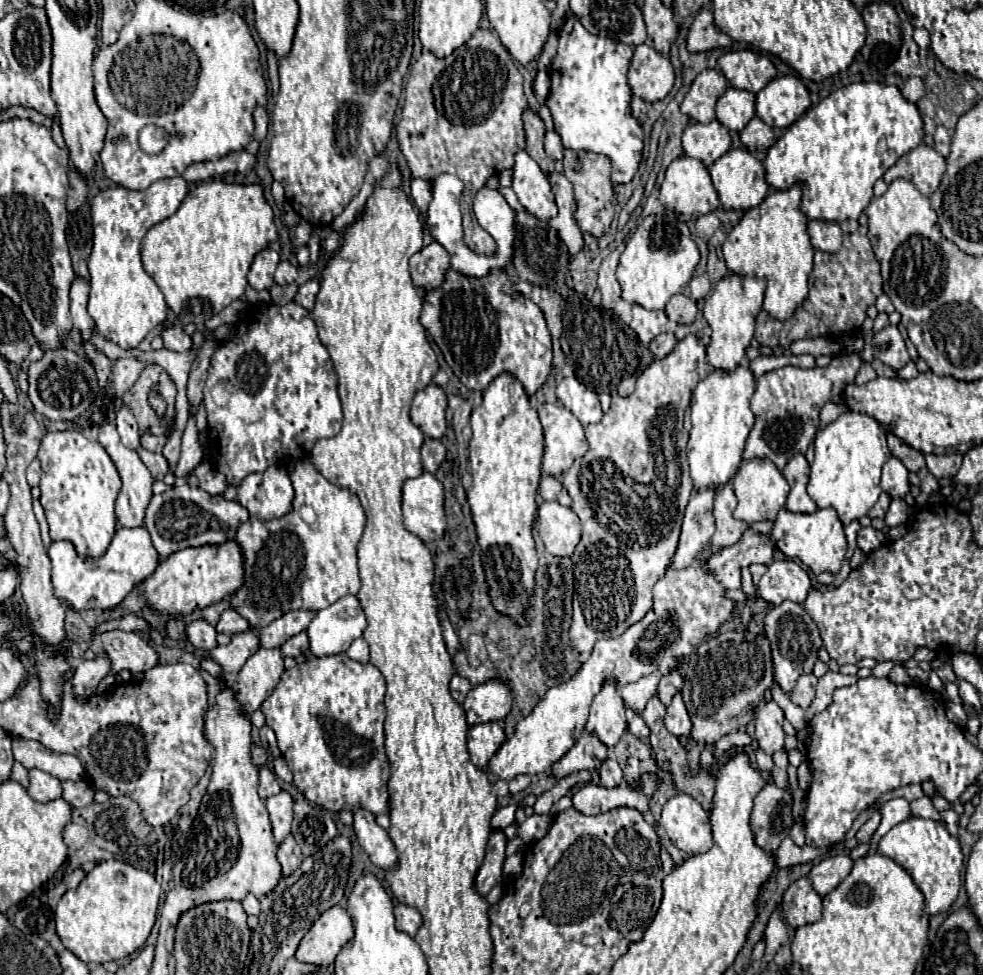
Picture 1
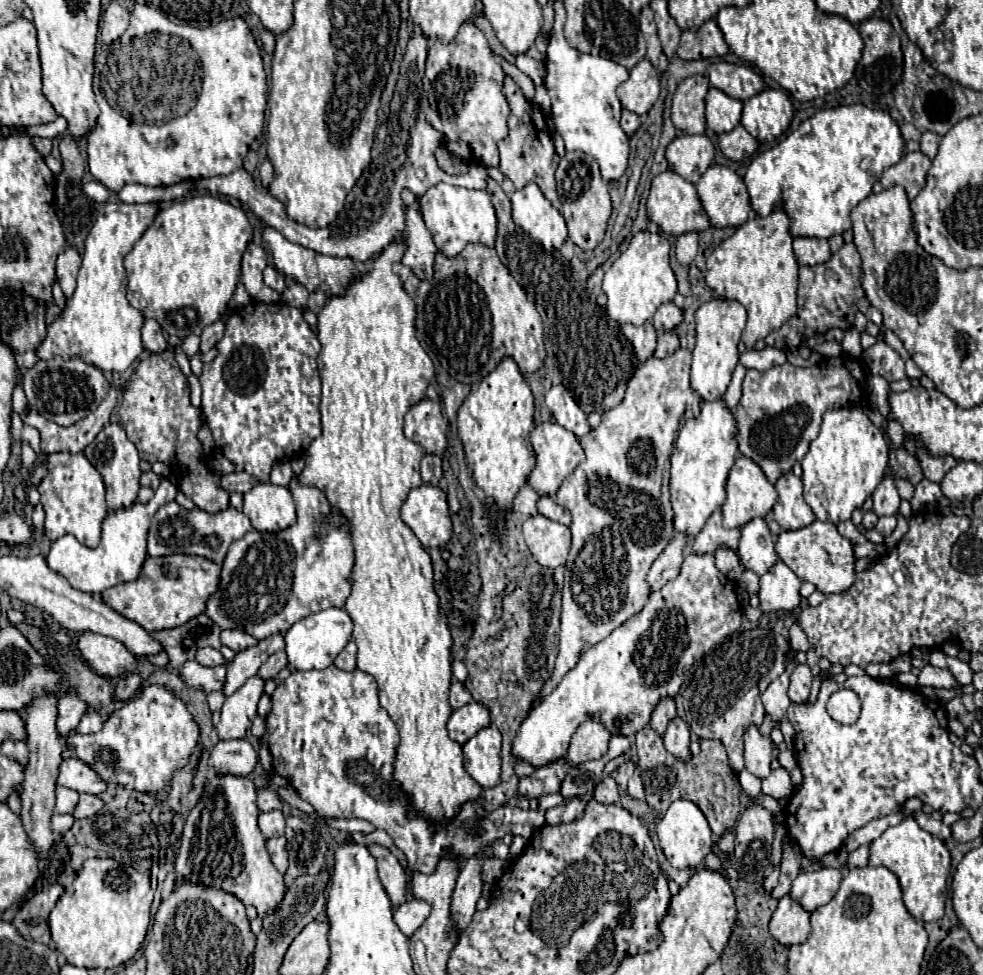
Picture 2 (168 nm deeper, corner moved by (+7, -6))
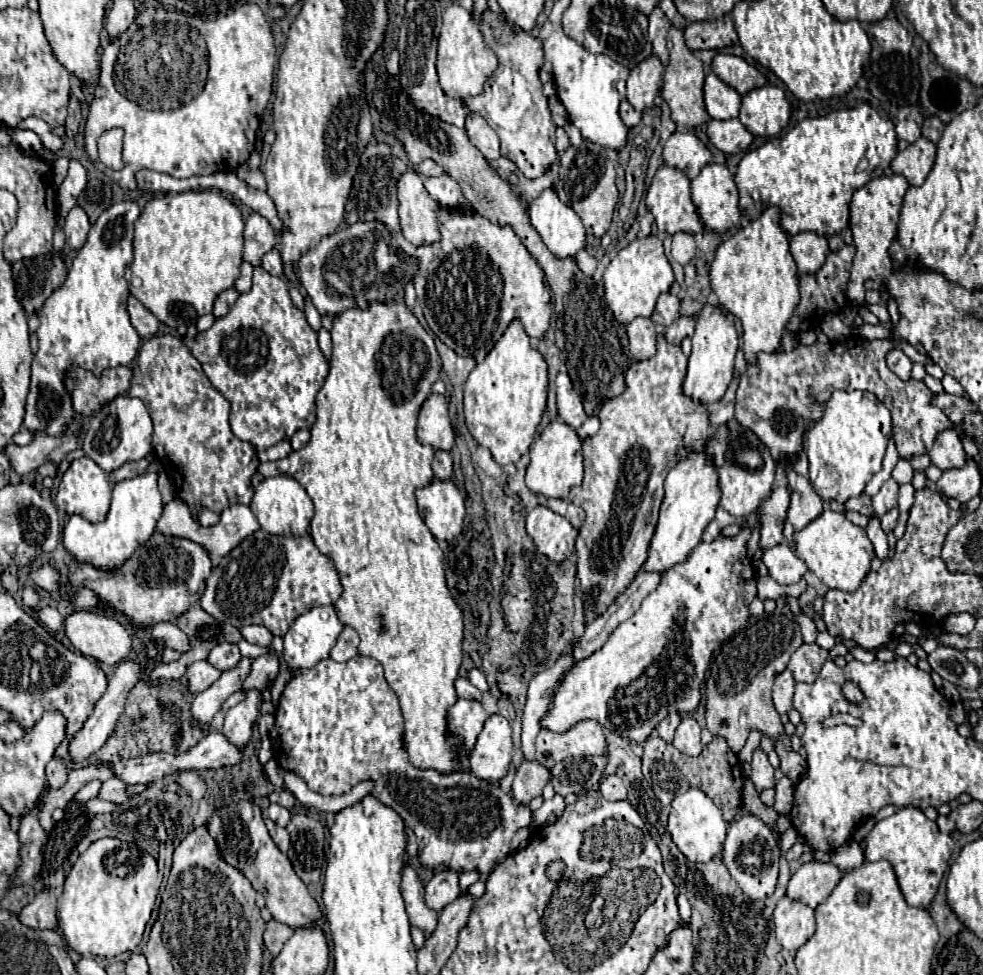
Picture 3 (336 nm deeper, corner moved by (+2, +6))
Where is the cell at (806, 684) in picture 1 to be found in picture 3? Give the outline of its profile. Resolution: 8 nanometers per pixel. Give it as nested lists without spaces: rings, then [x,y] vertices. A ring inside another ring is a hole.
[[[803,643],[789,661],[789,671],[793,673],[795,681],[803,681],[803,683],[813,683],[823,667],[823,663],[827,661],[827,651],[823,651],[819,645],[811,643]]]

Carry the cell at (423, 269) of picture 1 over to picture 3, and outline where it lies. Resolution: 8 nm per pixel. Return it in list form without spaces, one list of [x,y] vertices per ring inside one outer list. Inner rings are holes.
[[[411,169],[405,175],[401,175],[397,183],[397,197],[399,197],[401,229],[405,239],[415,247],[441,241],[441,235],[437,229],[439,207],[425,191],[423,177]]]

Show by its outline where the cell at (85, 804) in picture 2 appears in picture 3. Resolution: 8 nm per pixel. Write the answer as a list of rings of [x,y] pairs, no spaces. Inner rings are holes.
[[[107,779],[101,783],[101,789],[99,789],[99,799],[103,801],[111,801],[111,803],[123,803],[127,799],[125,795],[125,783],[121,783],[119,779]]]

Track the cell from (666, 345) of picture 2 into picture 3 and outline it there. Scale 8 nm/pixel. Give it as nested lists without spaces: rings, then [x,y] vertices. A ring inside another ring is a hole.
[[[679,317],[675,319],[667,329],[665,329],[665,339],[671,345],[681,345],[681,341],[689,335],[693,335],[693,325],[695,319],[693,317]]]

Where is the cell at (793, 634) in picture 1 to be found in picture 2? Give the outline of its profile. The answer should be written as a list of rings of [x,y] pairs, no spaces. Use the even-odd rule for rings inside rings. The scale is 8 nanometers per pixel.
[[[792,653],[792,659],[788,661],[786,665],[786,671],[774,679],[768,689],[762,693],[762,703],[766,707],[766,715],[774,721],[774,727],[780,727],[784,715],[786,715],[786,709],[790,705],[790,699],[788,699],[788,679],[790,679],[790,673],[794,671],[794,653]]]

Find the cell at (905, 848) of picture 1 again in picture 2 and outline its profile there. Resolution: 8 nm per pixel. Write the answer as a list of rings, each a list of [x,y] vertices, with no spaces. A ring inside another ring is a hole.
[[[908,817],[902,823],[888,827],[870,845],[870,865],[890,869],[902,887],[904,905],[918,921],[936,921],[944,915],[946,899],[946,879],[950,873],[950,853],[944,841],[932,837],[928,831],[920,829],[916,819]]]

